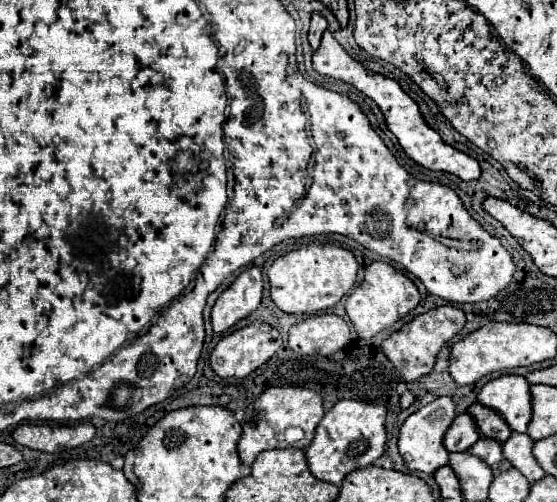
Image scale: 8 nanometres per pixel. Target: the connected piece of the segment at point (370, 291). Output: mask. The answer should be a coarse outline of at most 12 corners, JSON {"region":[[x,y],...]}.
{"region":[[386,262],[366,266],[346,314],[362,340],[420,302],[408,276]]}

